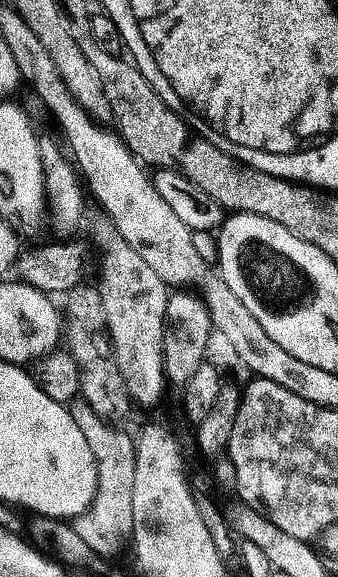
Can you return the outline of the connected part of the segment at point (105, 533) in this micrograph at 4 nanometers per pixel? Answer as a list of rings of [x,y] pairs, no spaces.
[[[76,401],[70,407],[70,412],[73,420],[77,420],[77,428],[81,428],[85,440],[89,440],[89,448],[93,451],[93,460],[97,464],[99,477],[95,502],[83,513],[82,518],[74,519],[74,530],[90,548],[93,548],[93,551],[97,552],[97,556],[115,560],[123,549],[128,549],[132,541],[135,444],[130,437],[127,439],[111,432],[112,429],[85,401]]]

